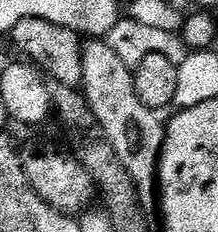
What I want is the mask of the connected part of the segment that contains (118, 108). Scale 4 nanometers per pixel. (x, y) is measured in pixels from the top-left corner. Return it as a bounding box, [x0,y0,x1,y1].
[81,40,167,216]

